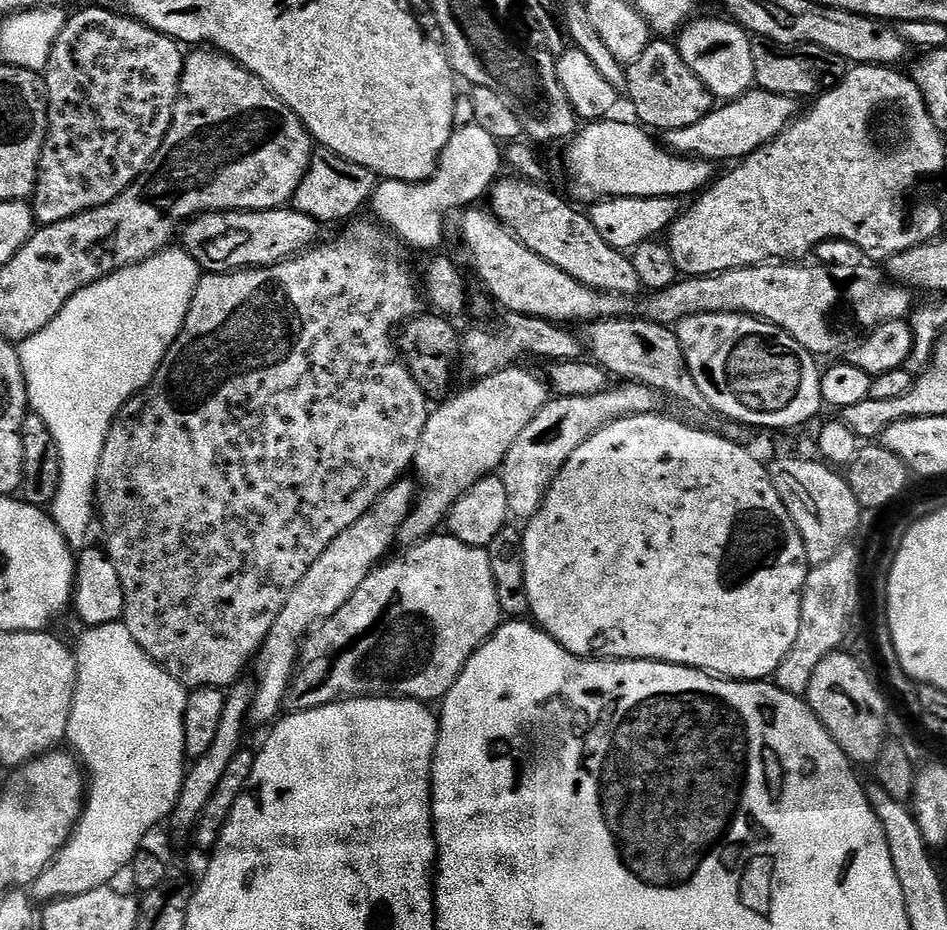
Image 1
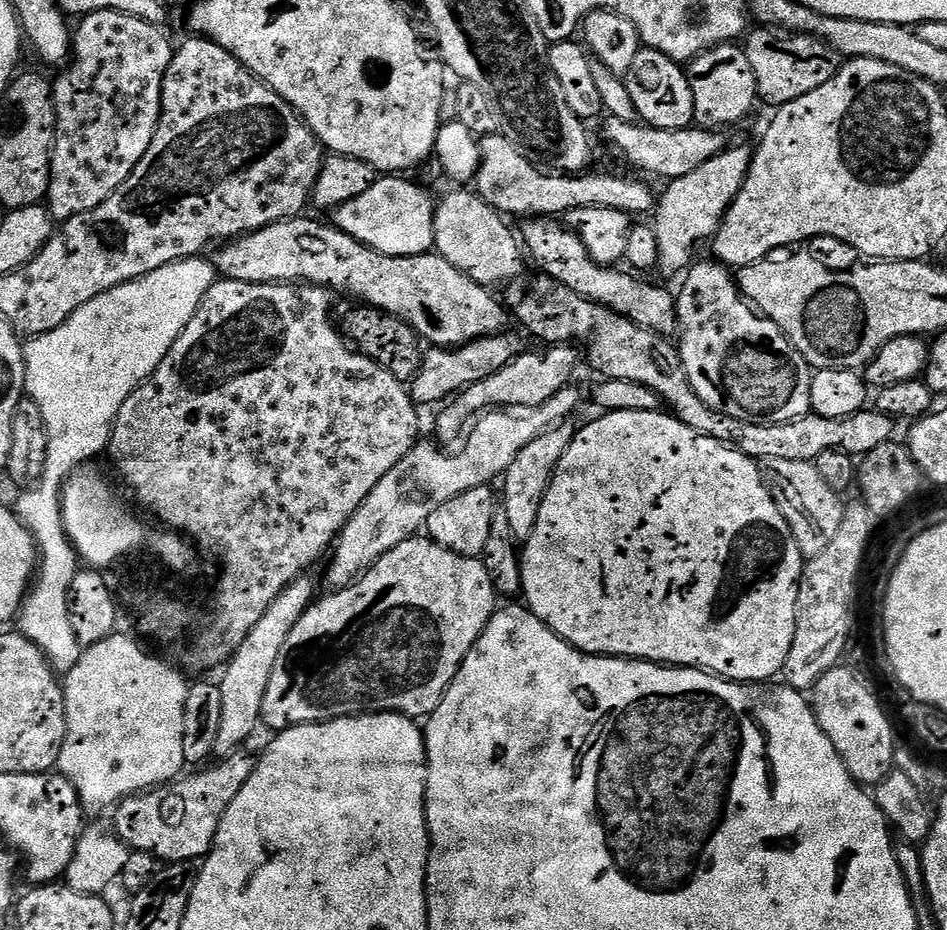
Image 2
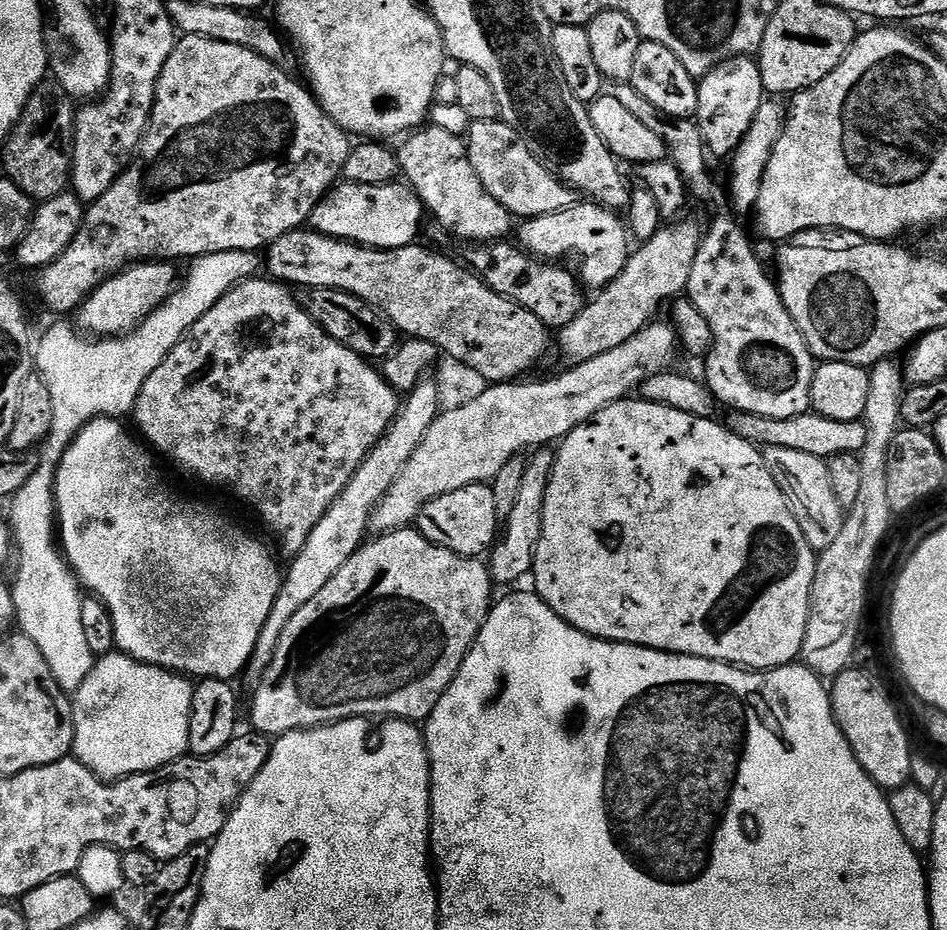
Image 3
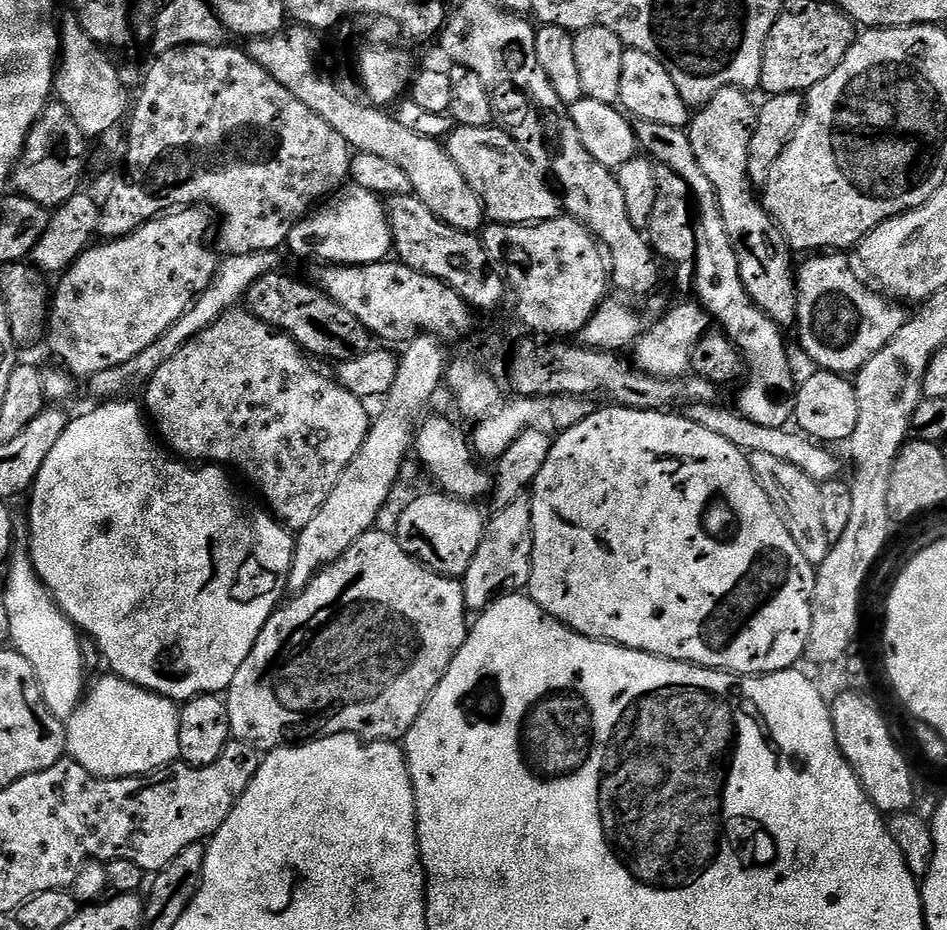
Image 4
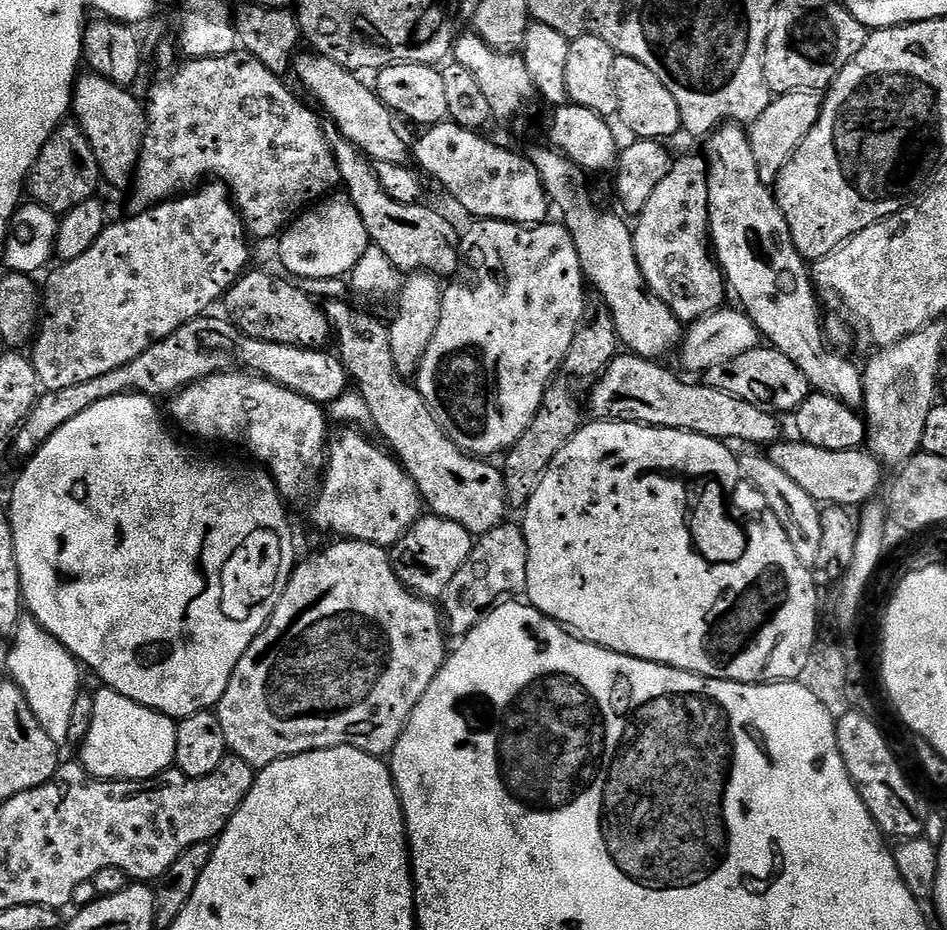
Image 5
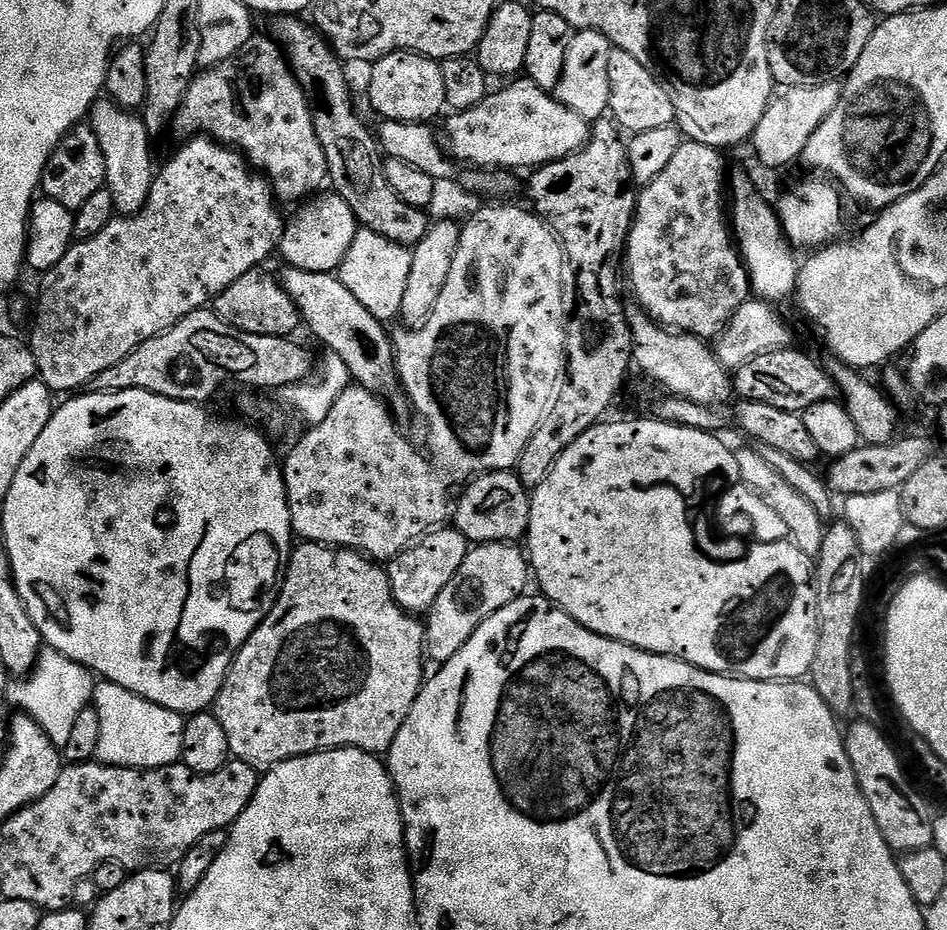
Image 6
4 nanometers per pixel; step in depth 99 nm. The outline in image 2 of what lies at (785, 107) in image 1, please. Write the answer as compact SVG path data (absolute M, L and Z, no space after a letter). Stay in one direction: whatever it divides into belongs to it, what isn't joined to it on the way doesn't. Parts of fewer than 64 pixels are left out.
M609 119L604 132L608 140L638 168L645 168L656 176L665 176L671 182L690 174L690 170L698 170L710 158L723 152L726 141L719 131L699 126L687 128L654 128L643 122L629 122L625 119Z

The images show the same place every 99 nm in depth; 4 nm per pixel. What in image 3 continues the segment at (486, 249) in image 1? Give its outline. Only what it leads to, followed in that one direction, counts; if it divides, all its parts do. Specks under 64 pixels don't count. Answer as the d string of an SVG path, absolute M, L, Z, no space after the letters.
M442 129L429 132L417 131L403 141L398 152L398 168L415 199L449 232L460 240L473 240L476 246L484 246L492 236L492 211L494 205L484 193L480 179L474 174L467 159L452 145L450 137Z

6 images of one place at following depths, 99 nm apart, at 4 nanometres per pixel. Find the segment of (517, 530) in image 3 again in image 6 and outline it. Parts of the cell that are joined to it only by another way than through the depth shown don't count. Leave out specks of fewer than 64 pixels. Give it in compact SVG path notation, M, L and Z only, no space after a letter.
M480 544L466 554L458 574L434 598L434 606L426 614L424 624L424 654L433 665L439 666L450 662L466 642L502 606L510 606L519 596L525 595L524 588L530 584L530 564L523 551L510 544Z

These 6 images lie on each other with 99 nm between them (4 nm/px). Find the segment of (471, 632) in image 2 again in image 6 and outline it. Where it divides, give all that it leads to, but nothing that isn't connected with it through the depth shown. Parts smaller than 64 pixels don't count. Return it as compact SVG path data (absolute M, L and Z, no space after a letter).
M307 542L301 543L299 546L291 549L290 555L286 560L286 567L282 572L282 583L279 585L278 593L280 597L276 600L276 605L272 609L267 609L266 615L261 619L260 625L254 630L252 637L241 646L240 651L237 652L235 658L232 659L232 665L228 671L227 678L224 679L224 685L222 690L216 696L216 703L214 705L214 715L222 726L222 730L226 734L228 739L229 753L239 763L248 765L253 770L269 770L278 764L286 763L287 760L299 760L301 758L309 758L316 752L330 752L333 749L356 749L359 752L367 752L371 754L384 754L387 753L388 747L394 742L394 738L398 734L398 730L402 730L402 722L406 722L406 718L410 714L410 710L414 706L416 701L416 695L420 692L422 685L426 680L426 672L424 676L424 664L426 665L426 657L424 654L424 624L419 619L413 618L409 613L405 612L403 608L396 605L396 600L392 597L392 587L388 581L387 571L383 567L377 566L375 563L369 562L363 555L353 554L351 551L344 550L337 554L329 548L324 547L321 544L310 544Z

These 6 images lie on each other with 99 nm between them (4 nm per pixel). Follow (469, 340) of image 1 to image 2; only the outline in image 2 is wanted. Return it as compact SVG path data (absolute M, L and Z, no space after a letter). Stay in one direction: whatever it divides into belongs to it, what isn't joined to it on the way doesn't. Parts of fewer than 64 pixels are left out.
M505 330L495 336L483 336L469 344L461 344L459 348L429 347L423 353L419 370L410 381L412 399L420 406L432 404L435 400L447 401L463 392L468 385L482 382L482 378L490 378L490 374L502 370L502 366L516 360L525 352L525 337L520 336L515 336L511 330Z

